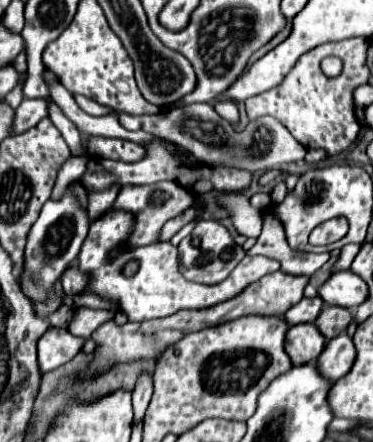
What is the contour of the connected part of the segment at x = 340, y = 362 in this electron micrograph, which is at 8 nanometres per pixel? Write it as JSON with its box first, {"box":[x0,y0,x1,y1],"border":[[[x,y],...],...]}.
{"box":[314,332,356,382],"border":[[[342,332],[336,338],[328,340],[324,352],[318,356],[314,366],[318,368],[318,372],[324,380],[336,382],[344,374],[348,374],[348,370],[354,364],[354,358],[356,358],[356,348],[352,344],[352,338],[348,338]]]}

